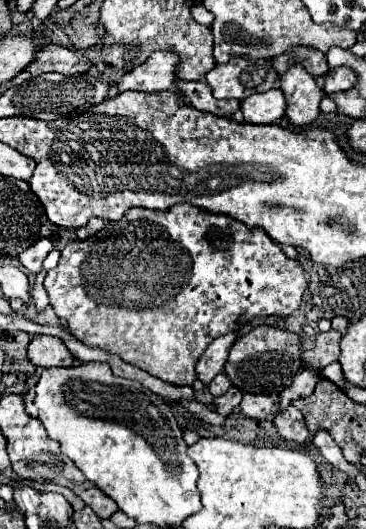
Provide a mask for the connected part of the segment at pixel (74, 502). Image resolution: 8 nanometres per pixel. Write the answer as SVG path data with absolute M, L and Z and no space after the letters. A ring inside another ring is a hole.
M27 482L27 486L35 488L35 490L41 490L41 492L56 492L62 494L75 511L85 507L85 503L72 490L63 486L56 484L37 484L37 482Z

